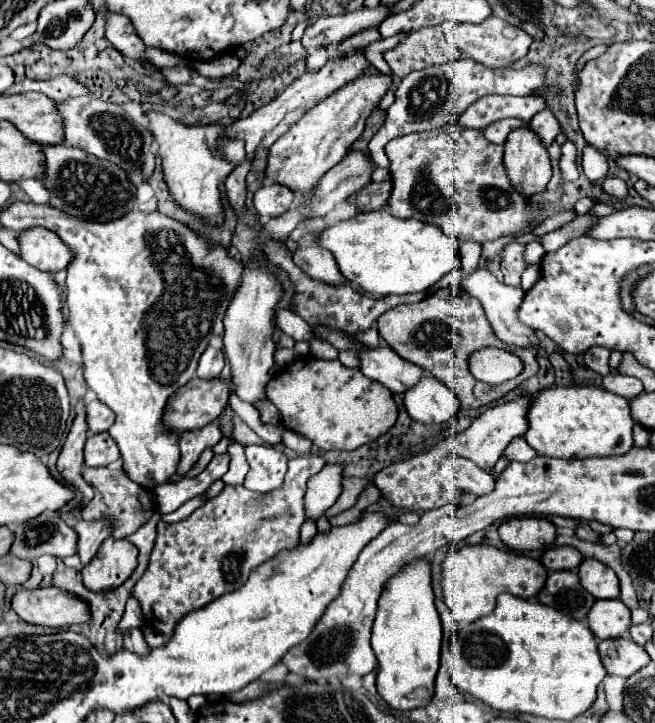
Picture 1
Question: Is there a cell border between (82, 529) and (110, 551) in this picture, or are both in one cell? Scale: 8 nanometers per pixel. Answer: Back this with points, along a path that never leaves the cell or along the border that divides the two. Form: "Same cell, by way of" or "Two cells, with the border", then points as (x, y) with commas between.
Two cells, with the border (83, 568), (92, 562), (102, 543), (109, 538)

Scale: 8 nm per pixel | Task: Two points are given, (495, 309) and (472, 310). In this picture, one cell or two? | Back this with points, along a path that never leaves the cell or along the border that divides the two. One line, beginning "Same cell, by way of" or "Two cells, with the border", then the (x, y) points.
Two cells, with the border (458, 287), (461, 291), (465, 291), (472, 295), (472, 297), (480, 300), (496, 337), (511, 346)

